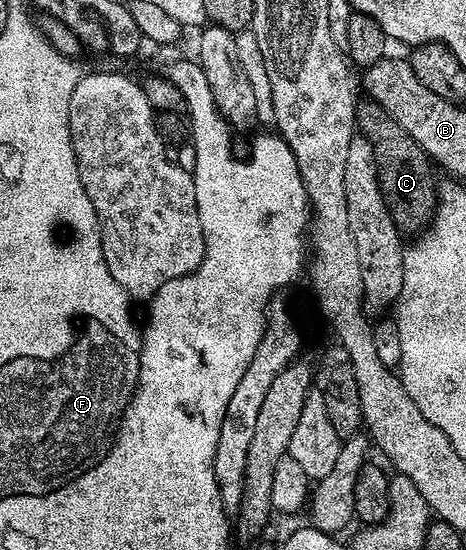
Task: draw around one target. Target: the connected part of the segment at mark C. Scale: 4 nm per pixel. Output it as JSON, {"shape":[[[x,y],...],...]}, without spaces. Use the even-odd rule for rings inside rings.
{"shape":[[[359,100],[356,129],[374,148],[374,162],[378,164],[378,185],[399,233],[421,234],[433,219],[438,203],[439,182],[434,181],[435,166],[418,146],[416,139],[412,139],[412,135],[408,135],[408,131],[404,131],[404,127],[400,127],[400,123],[396,123],[396,119],[392,119],[392,115],[388,115],[388,111],[384,111],[384,107],[374,101]]]}

